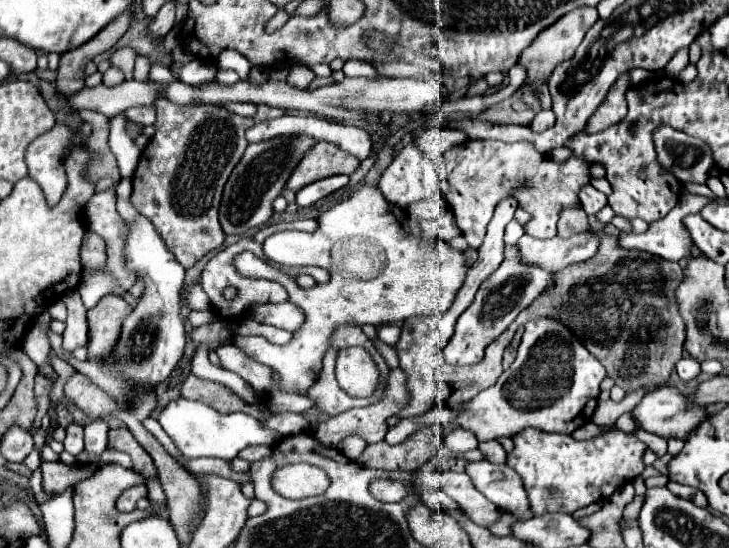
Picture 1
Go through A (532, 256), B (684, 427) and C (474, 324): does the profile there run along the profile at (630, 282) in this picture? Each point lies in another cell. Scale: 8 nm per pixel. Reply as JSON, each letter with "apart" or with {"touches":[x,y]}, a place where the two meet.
{"A":{"touches":[591,256]},"B":{"touches":[657,386]},"C":{"touches":[535,298]}}

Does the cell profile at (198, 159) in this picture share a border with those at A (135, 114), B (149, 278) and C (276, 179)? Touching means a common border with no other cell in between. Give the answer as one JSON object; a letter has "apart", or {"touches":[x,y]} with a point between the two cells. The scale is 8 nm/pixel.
{"A":{"touches":[155,114]},"B":{"touches":[164,240]},"C":{"touches":[223,190]}}

